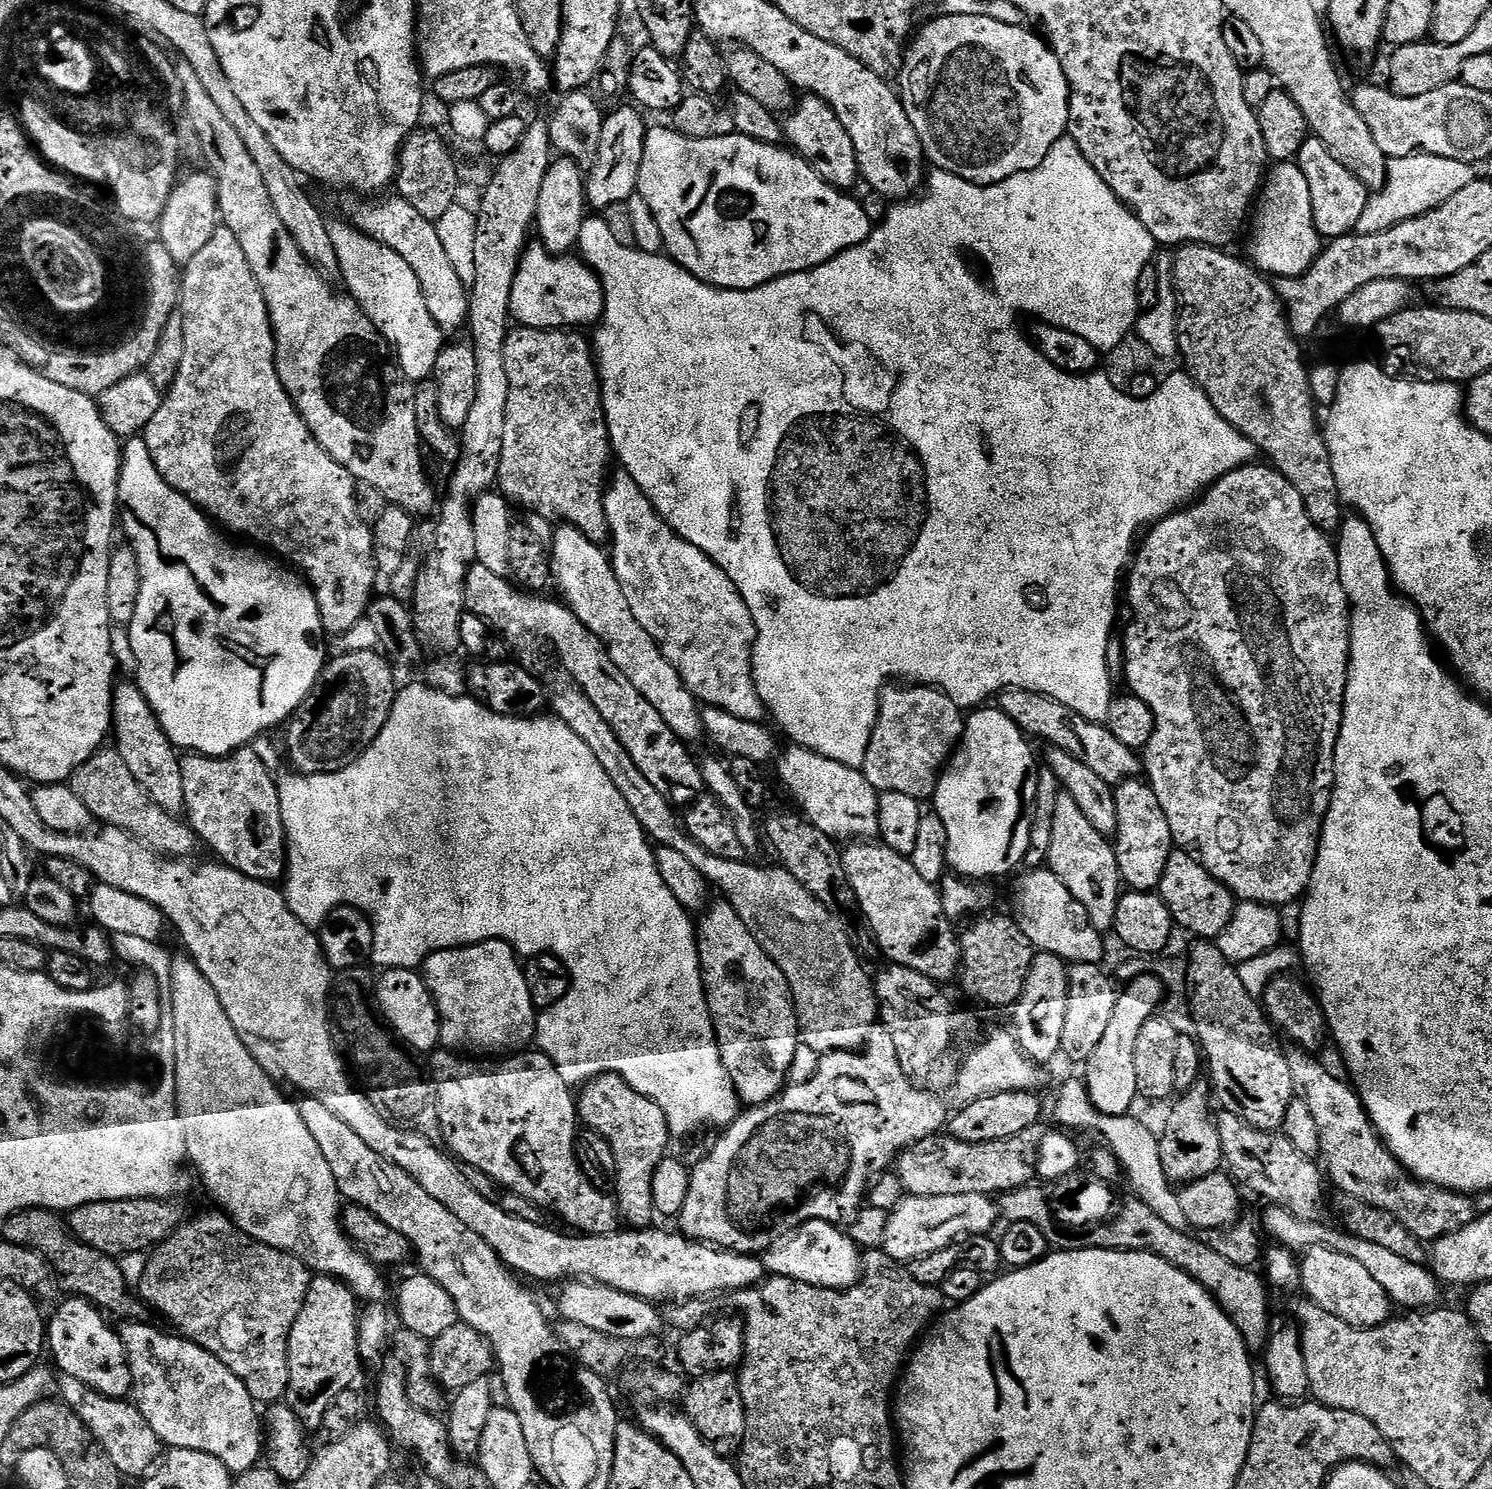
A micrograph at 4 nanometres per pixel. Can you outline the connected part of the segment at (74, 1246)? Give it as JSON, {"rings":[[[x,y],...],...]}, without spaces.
{"rings":[[[29,1210],[14,1214],[2,1230],[2,1239],[8,1244],[22,1246],[36,1252],[47,1262],[49,1269],[60,1279],[62,1287],[72,1298],[89,1300],[105,1313],[113,1312],[124,1322],[140,1322],[145,1319],[146,1305],[139,1295],[130,1289],[124,1278],[124,1268],[113,1257],[102,1254],[90,1246],[81,1244],[68,1231],[65,1221],[57,1213],[43,1210]]]}

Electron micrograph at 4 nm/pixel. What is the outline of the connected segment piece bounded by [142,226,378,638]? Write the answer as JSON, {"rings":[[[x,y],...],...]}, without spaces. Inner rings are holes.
{"rings":[[[217,227],[214,238],[210,238],[210,242],[206,242],[206,246],[202,246],[202,250],[198,250],[198,254],[194,254],[194,258],[190,258],[190,262],[183,265],[178,315],[182,318],[182,327],[186,333],[186,351],[182,354],[182,366],[178,368],[172,387],[167,389],[166,395],[161,399],[158,414],[150,418],[142,433],[142,439],[150,450],[150,458],[154,458],[158,474],[162,474],[162,478],[173,490],[181,492],[189,502],[211,517],[221,529],[229,528],[236,536],[245,536],[256,544],[265,544],[277,552],[275,555],[281,561],[289,560],[284,562],[298,570],[299,575],[307,580],[313,594],[316,595],[325,633],[332,638],[346,634],[348,630],[358,626],[360,620],[367,617],[368,605],[374,599],[372,587],[376,584],[378,569],[372,528],[360,516],[360,502],[356,499],[357,480],[352,477],[350,470],[334,462],[334,458],[330,458],[330,454],[319,444],[280,381],[276,369],[276,339],[272,333],[266,298],[250,270],[250,262],[246,262],[242,242],[238,242],[238,238],[229,228]]]}

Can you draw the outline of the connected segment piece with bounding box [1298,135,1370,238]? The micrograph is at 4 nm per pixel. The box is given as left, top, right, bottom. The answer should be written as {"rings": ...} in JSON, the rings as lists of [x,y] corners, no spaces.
{"rings":[[[1309,135],[1308,141],[1302,146],[1298,163],[1302,174],[1306,174],[1306,182],[1310,186],[1310,206],[1314,214],[1316,231],[1324,238],[1346,236],[1356,232],[1362,212],[1366,210],[1370,199],[1370,190],[1330,150],[1319,138]]]}

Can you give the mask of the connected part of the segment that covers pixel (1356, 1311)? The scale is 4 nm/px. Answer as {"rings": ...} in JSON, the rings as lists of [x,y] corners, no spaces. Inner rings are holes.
{"rings":[[[1310,1248],[1300,1260],[1300,1287],[1311,1303],[1355,1328],[1378,1328],[1394,1316],[1392,1299],[1362,1262],[1333,1248]]]}

